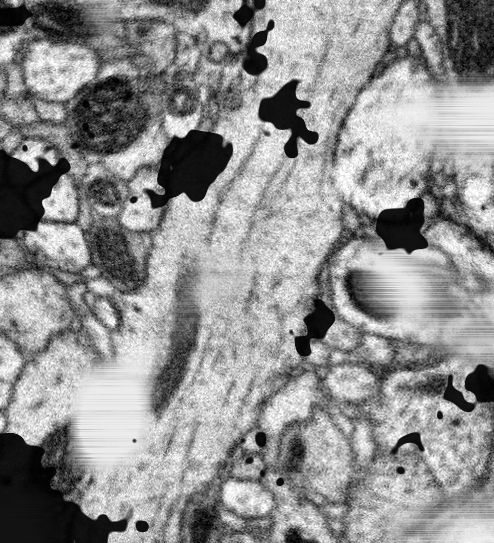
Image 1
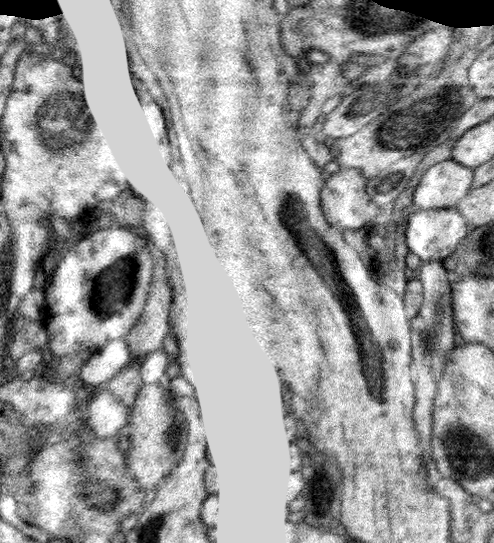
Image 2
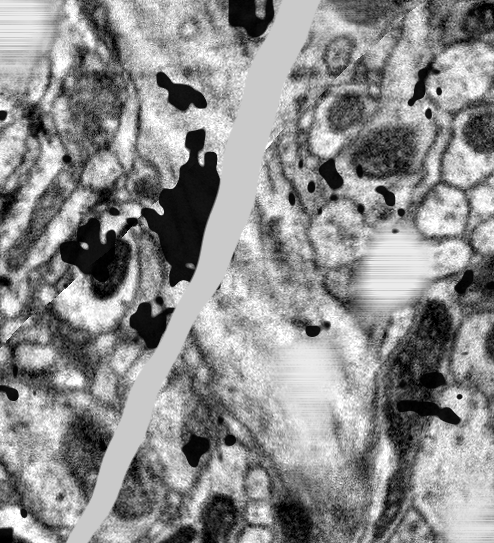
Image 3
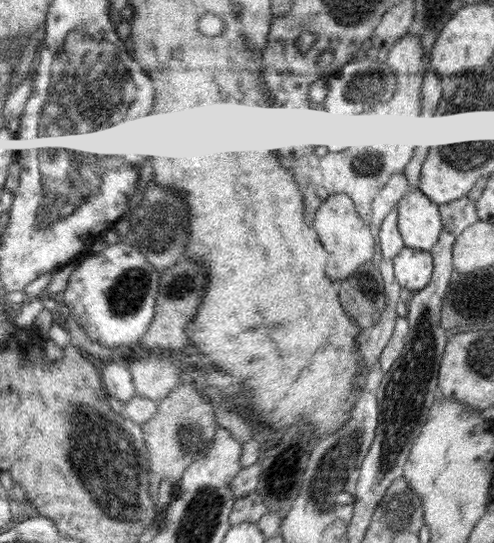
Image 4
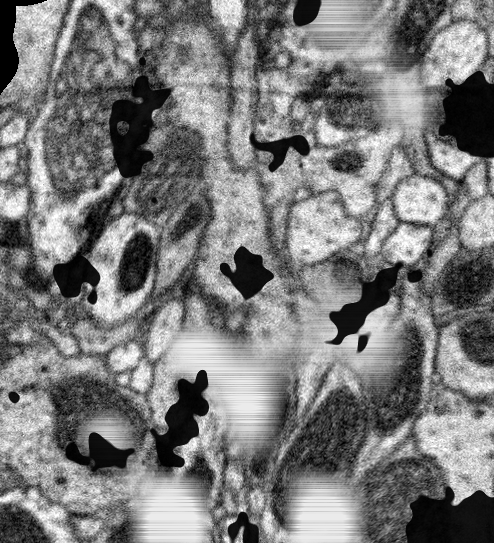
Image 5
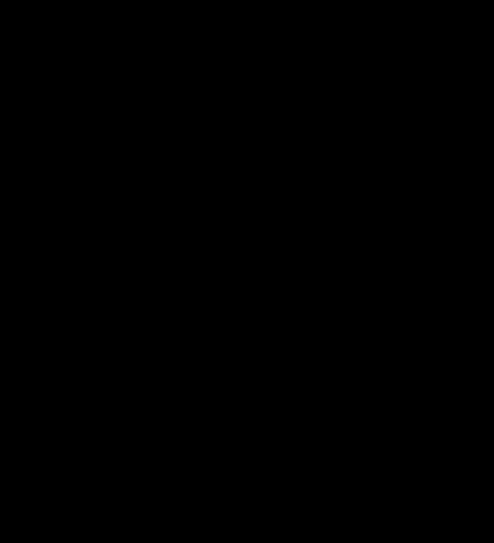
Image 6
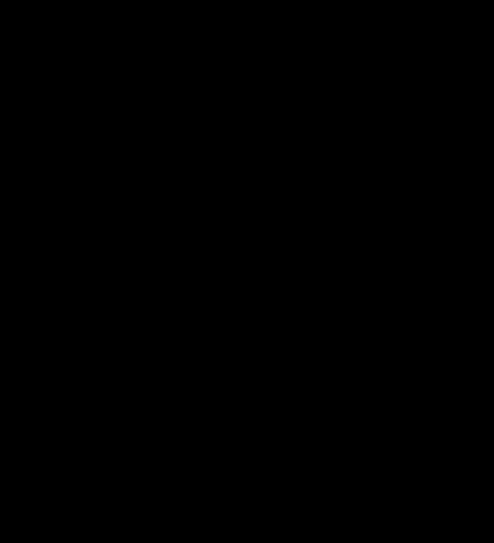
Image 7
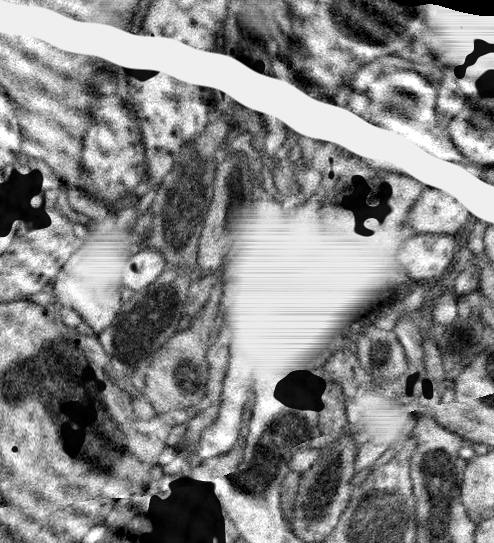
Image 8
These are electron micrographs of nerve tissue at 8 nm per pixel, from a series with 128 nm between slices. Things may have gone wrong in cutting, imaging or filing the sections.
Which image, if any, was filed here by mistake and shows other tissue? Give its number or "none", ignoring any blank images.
none

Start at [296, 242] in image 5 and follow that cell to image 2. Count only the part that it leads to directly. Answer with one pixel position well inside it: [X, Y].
[342, 202]

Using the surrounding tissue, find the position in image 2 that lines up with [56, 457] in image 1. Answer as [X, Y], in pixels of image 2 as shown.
[472, 446]

